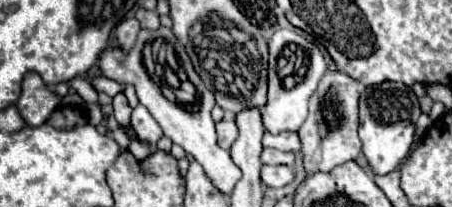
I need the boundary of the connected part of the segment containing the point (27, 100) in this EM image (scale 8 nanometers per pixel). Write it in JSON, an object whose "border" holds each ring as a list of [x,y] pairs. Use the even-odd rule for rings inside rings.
{"border":[[[27,73],[23,79],[23,91],[17,101],[17,109],[29,127],[39,127],[61,105],[61,95],[51,91],[39,73]]]}

